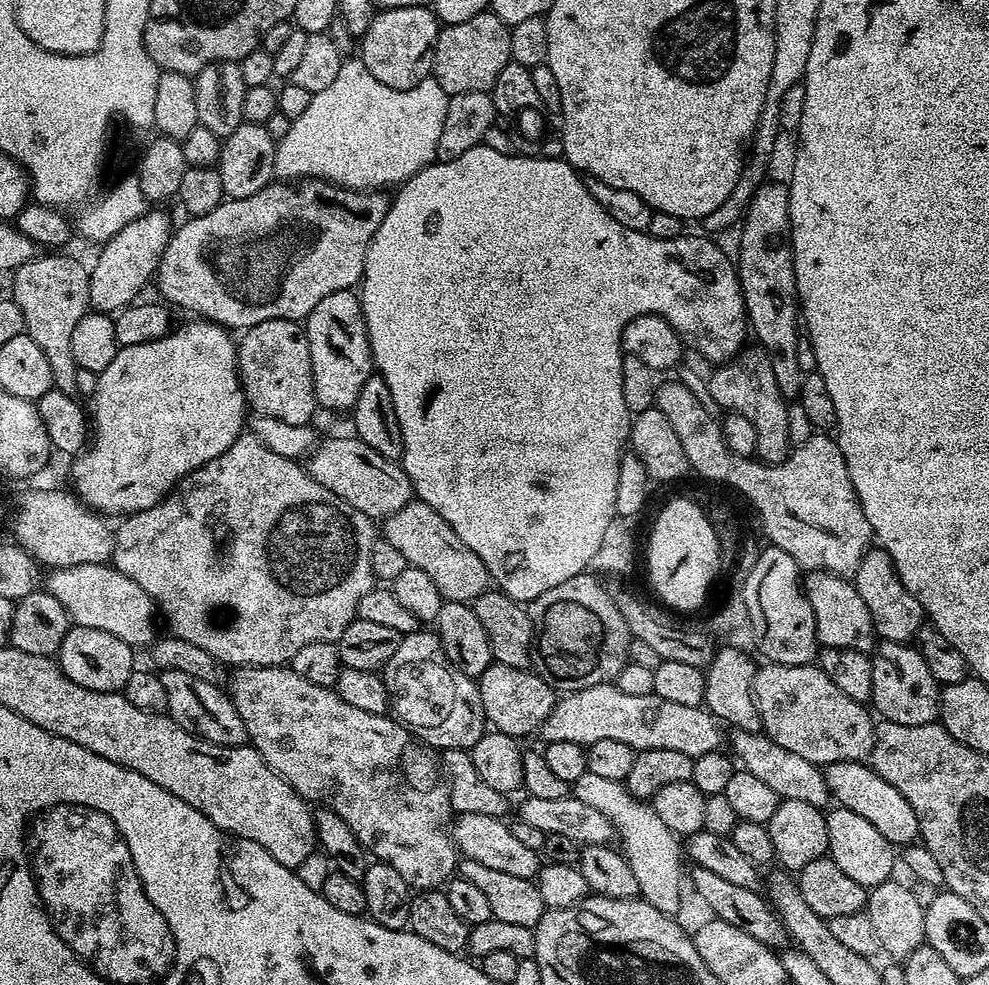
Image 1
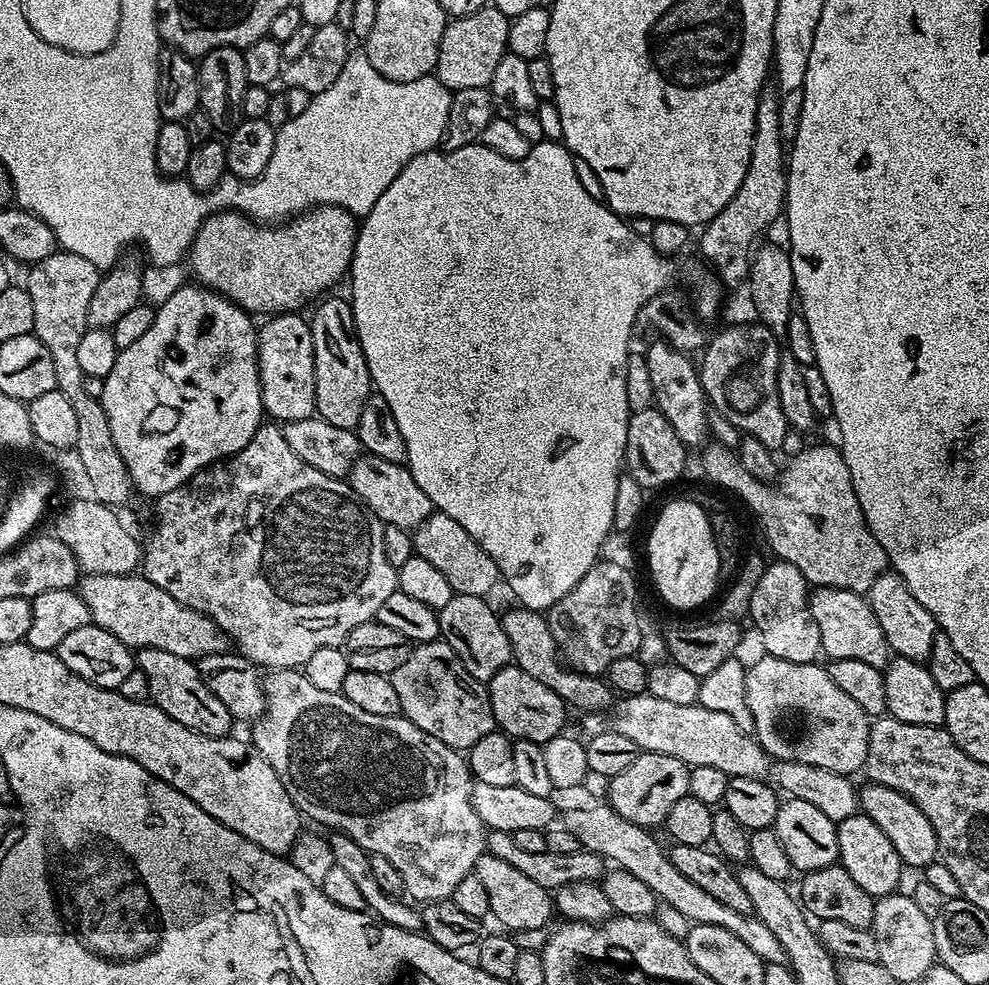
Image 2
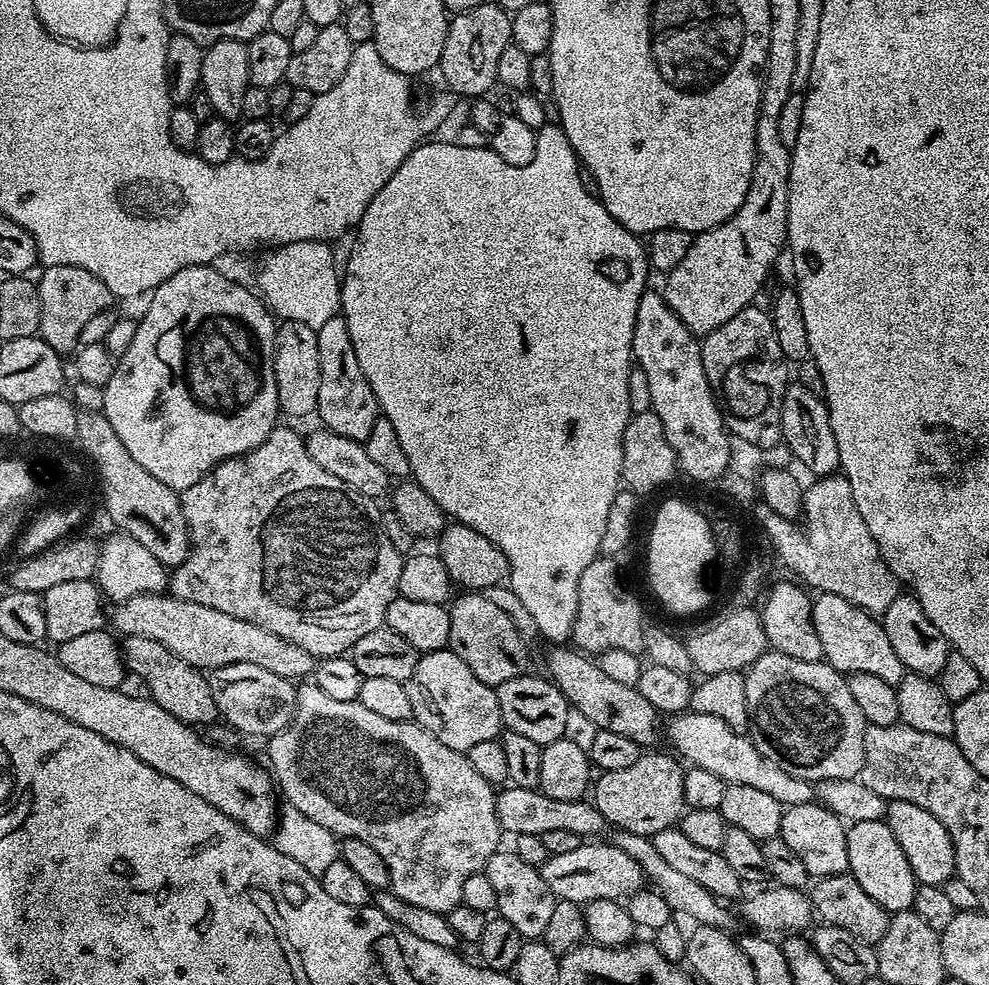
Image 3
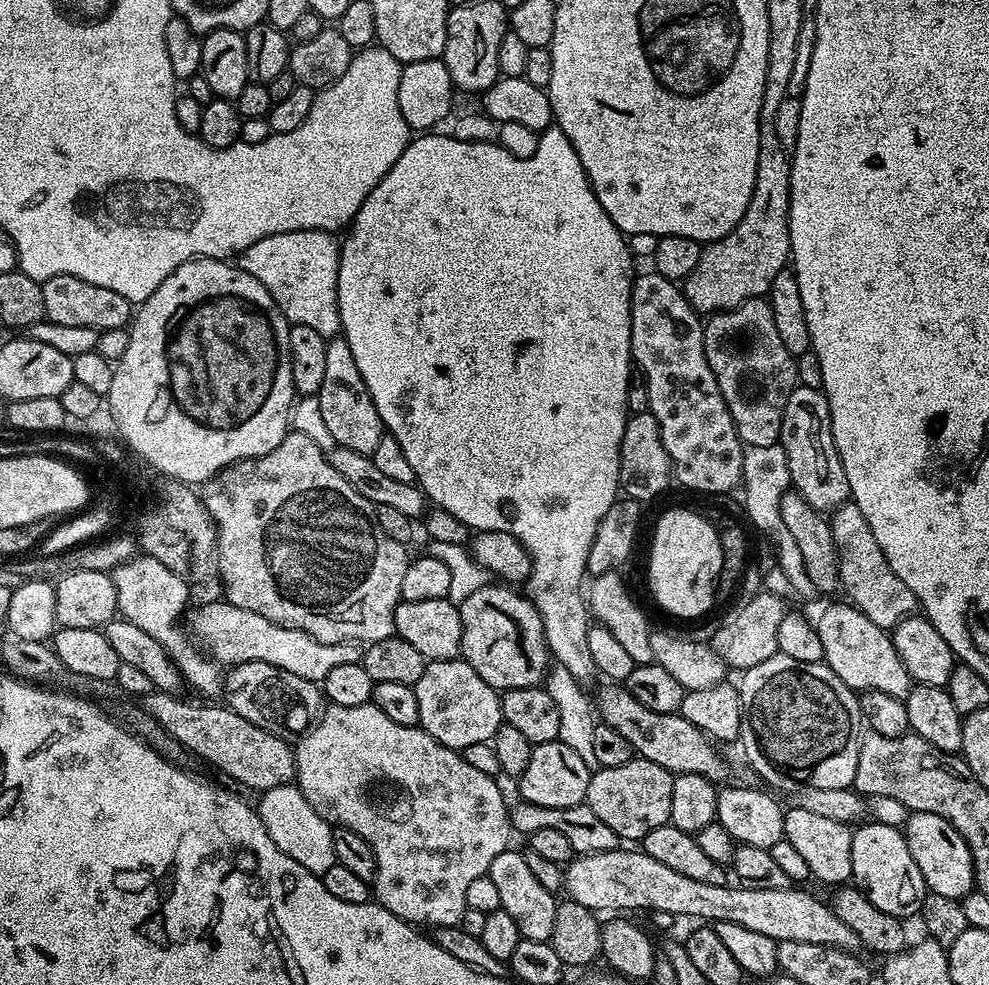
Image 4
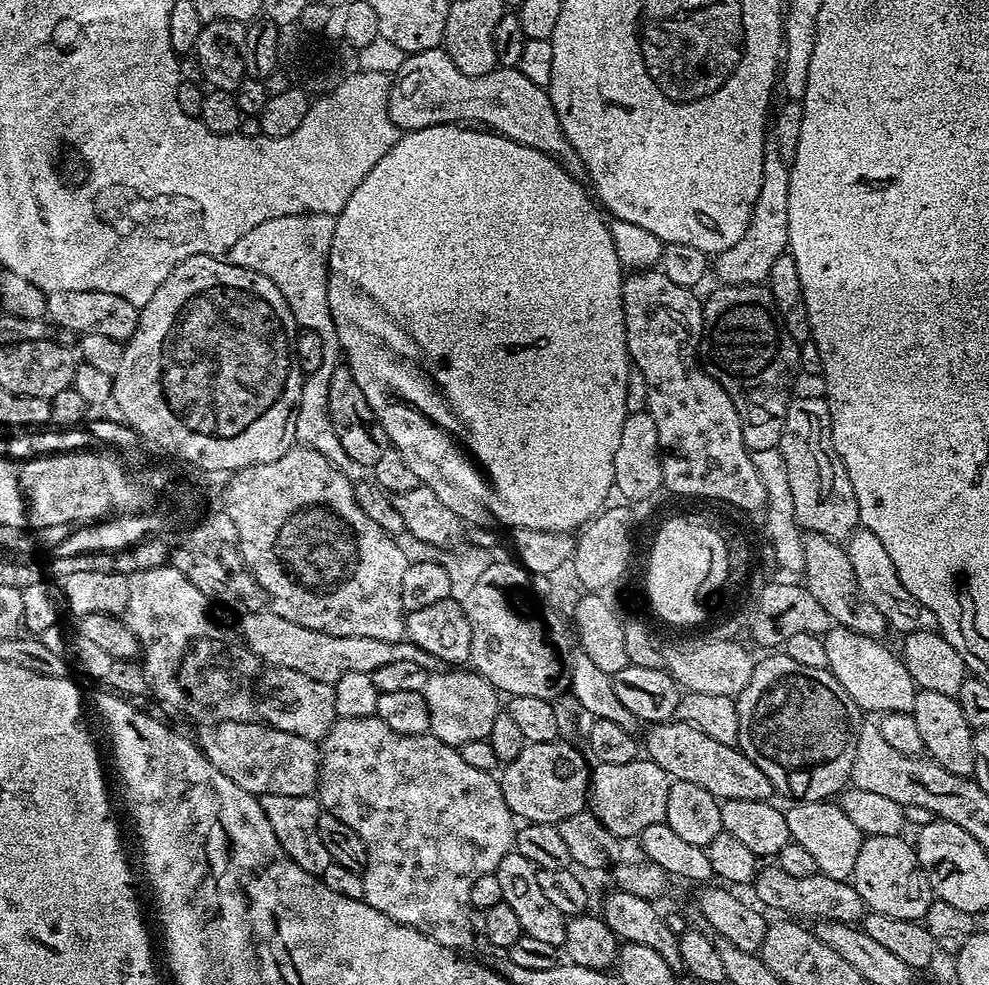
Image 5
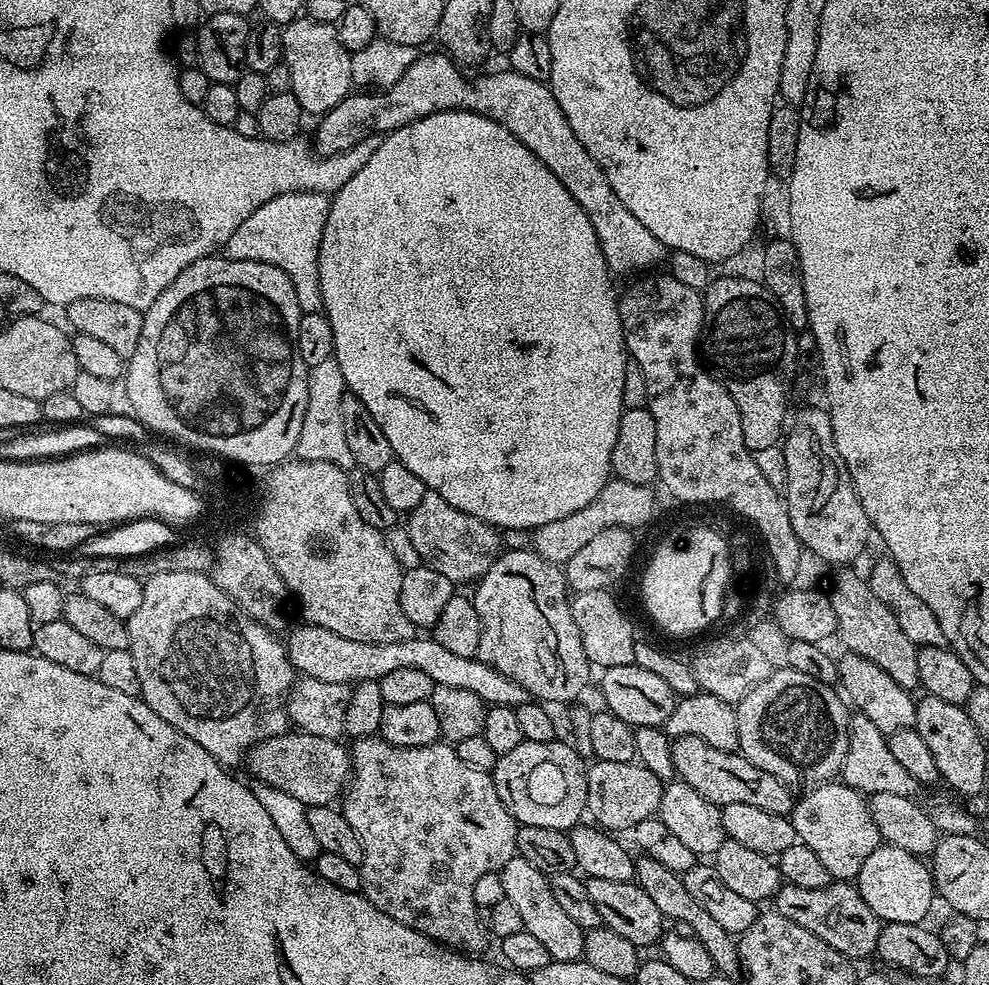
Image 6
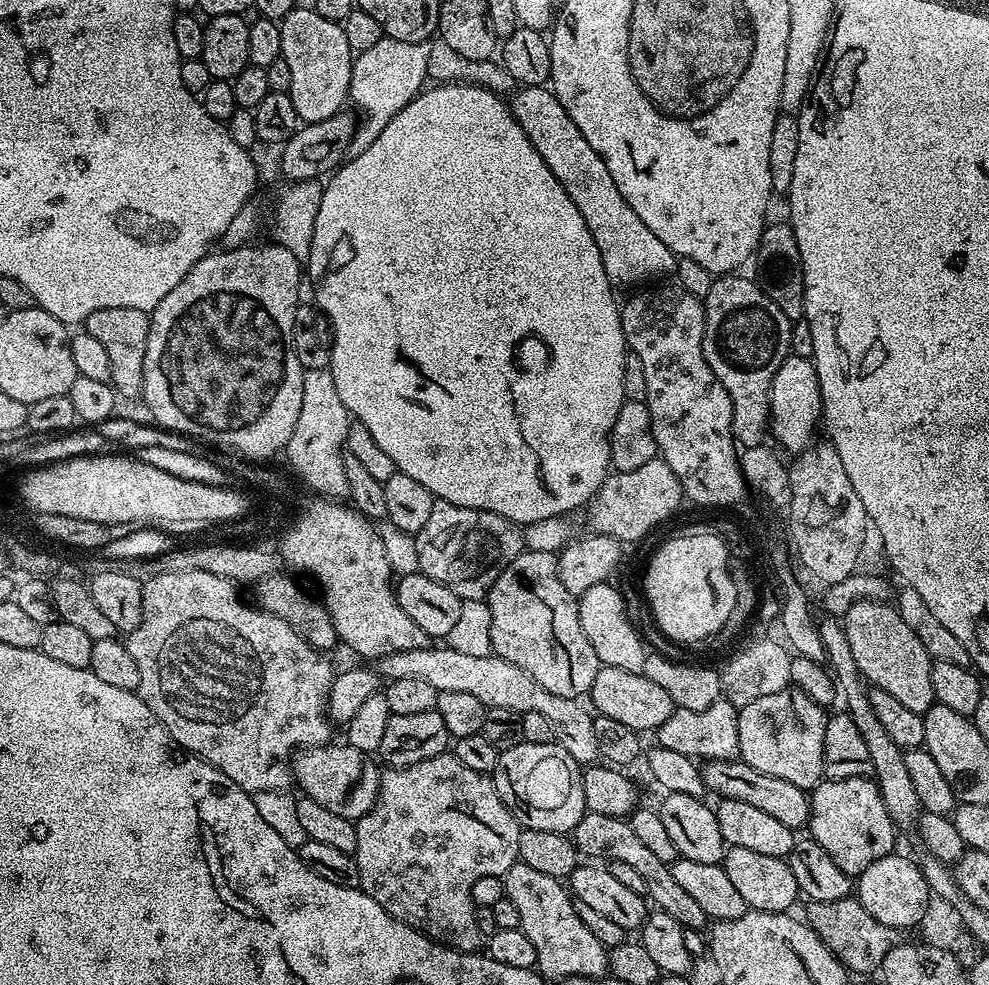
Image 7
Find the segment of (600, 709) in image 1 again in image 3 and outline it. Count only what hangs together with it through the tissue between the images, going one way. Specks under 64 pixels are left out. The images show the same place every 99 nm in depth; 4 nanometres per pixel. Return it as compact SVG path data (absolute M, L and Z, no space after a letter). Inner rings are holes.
M691 710L677 712L666 724L666 740L676 749L677 757L683 758L691 767L711 770L724 780L725 785L741 784L755 786L765 794L778 798L785 806L811 804L817 799L813 781L794 778L794 774L786 774L786 770L778 770L770 758L762 758L754 746L754 742L743 732L736 732L722 718L714 718L714 714L698 714Z

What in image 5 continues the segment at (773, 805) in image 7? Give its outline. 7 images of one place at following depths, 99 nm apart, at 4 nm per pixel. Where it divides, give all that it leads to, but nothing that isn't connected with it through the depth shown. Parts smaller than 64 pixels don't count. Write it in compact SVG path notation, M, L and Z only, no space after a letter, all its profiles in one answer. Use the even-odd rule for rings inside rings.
M673 718L651 725L643 733L642 748L647 759L662 766L662 770L666 770L673 780L694 782L702 786L702 790L710 790L710 794L714 794L719 801L734 798L773 799L774 789L770 778L766 778L766 774L762 774L762 770L758 770L758 766L754 766L754 762L750 762L739 747L722 746L722 742L702 734L702 730L694 730L694 726L681 720Z

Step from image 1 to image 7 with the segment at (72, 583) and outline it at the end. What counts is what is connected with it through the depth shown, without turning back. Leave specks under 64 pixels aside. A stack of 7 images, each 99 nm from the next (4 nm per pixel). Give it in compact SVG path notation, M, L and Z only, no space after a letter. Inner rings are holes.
M429 646L422 650L402 650L394 654L386 654L375 661L375 671L385 681L398 678L426 678L436 693L459 690L478 698L485 708L501 708L518 713L533 712L550 718L556 735L555 743L564 747L581 766L588 766L597 759L594 746L593 713L580 705L579 699L562 698L558 694L550 694L550 690L542 690L526 670L518 670L510 662L495 654L474 658L471 654L461 654L458 650L441 646Z

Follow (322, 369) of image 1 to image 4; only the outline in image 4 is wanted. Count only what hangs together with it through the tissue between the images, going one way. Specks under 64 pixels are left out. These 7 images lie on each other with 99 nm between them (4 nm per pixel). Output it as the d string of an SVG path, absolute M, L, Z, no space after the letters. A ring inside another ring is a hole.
M332 338L326 343L326 370L319 390L322 418L330 429L333 445L354 450L354 454L372 456L378 442L386 435L386 429L374 402L370 398L370 390L358 374L358 365L354 363L354 354L350 354L350 346L342 338Z

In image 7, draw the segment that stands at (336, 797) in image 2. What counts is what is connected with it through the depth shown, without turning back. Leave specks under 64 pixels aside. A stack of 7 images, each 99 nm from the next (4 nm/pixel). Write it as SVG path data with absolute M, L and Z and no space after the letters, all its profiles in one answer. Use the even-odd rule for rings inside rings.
M450 754L426 758L426 762L414 762L414 766L409 768L389 768L385 767L380 774L380 799L375 806L358 821L355 821L356 833L358 834L358 846L356 847L356 865L360 871L360 887L363 892L370 894L382 910L386 910L394 918L398 918L403 924L408 924L414 930L421 932L423 936L428 936L439 944L445 944L448 948L457 948L459 952L479 953L482 948L482 937L478 926L474 923L474 914L477 906L472 900L472 887L478 878L483 876L503 877L510 866L518 862L518 838L522 831L522 825L518 823L516 817L512 815L502 798L498 798L498 790L492 784L491 775L469 770L467 766L462 766L458 758Z

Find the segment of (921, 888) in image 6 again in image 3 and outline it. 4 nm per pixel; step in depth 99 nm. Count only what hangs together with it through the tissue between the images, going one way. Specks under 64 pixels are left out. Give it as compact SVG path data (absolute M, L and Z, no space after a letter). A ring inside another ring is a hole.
M884 820L858 822L847 829L846 850L848 851L848 872L890 914L907 912L915 902L917 887L914 870L910 870L910 862L906 862L906 854L902 854L902 846L898 838L890 830Z

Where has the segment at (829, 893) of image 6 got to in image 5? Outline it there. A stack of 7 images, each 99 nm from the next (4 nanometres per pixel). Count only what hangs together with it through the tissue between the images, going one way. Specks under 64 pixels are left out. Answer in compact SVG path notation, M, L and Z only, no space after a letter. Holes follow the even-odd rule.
M779 863L769 864L772 864L769 868L761 867L756 874L754 889L756 888L757 905L765 909L773 908L774 911L780 912L776 914L787 914L792 918L812 916L811 918L833 920L843 924L863 921L866 915L864 903L858 890L848 880L830 878L820 872L816 872L810 878L794 878L791 874L786 874L786 870L782 870Z

